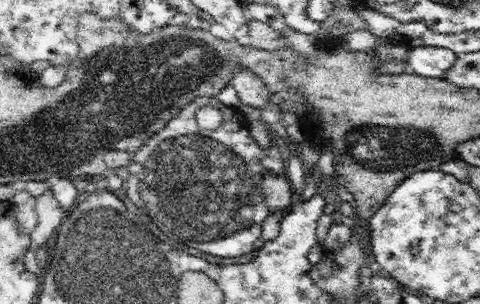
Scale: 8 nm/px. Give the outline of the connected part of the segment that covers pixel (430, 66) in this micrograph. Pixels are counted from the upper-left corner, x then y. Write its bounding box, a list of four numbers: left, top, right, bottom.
[406,46,457,78]

